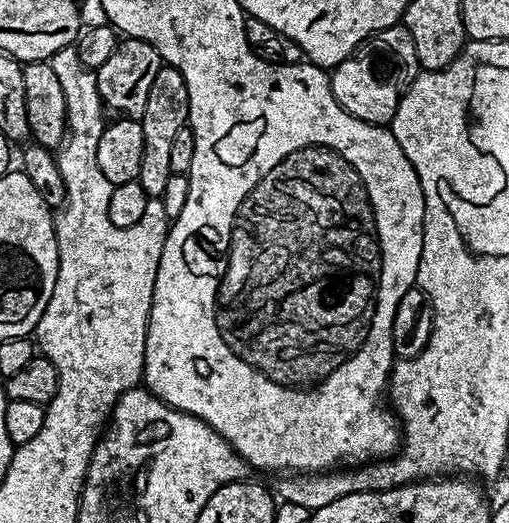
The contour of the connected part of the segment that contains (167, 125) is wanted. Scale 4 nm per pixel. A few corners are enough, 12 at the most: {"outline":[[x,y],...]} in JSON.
{"outline":[[161,65],[142,125],[138,182],[163,196],[170,145],[188,121],[190,93],[178,69]]}

